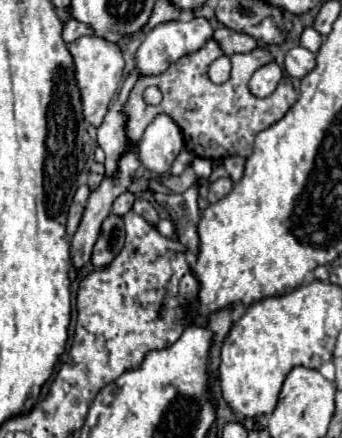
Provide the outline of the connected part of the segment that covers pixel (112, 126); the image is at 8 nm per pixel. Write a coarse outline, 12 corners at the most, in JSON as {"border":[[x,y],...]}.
{"border":[[137,70],[127,76],[115,104],[97,128],[105,150],[107,178],[115,176],[118,159],[131,146],[127,138],[127,104]]}

